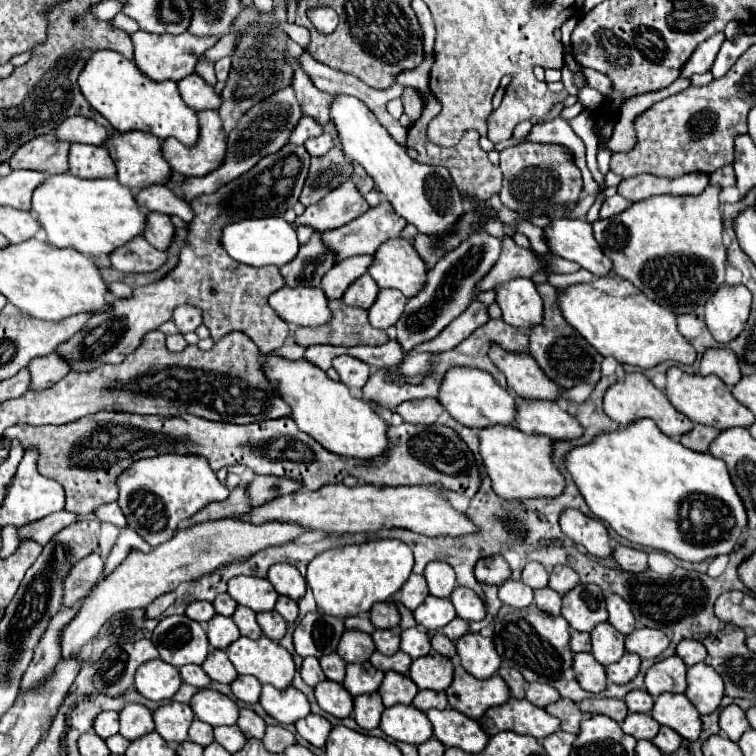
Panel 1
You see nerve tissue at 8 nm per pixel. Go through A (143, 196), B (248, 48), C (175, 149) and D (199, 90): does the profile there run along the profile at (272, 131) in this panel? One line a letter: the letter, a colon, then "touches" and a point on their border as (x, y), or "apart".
A: touches (183, 199)
B: touches (256, 104)
C: touches (214, 168)
D: apart

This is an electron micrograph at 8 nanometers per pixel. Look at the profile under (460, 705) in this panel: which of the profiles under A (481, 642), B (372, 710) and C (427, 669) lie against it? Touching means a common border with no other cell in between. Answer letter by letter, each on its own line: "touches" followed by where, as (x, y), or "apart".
A: touches (472, 674)
B: apart
C: touches (452, 677)

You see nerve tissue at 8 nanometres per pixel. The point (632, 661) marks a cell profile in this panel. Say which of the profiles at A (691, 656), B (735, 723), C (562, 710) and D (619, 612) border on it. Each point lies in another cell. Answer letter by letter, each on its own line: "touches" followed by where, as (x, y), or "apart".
A: apart
B: apart
C: apart
D: apart

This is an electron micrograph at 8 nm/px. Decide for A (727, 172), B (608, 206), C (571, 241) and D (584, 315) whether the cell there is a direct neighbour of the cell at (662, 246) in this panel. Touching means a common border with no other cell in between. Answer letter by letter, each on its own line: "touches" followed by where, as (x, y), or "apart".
A: touches (715, 184)
B: touches (616, 214)
C: touches (604, 254)
D: touches (645, 293)

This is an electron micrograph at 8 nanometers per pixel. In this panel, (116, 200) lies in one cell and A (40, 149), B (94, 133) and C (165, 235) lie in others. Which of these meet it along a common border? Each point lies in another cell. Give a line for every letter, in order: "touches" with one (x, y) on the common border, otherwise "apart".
A: touches (58, 173)
B: apart
C: touches (145, 223)

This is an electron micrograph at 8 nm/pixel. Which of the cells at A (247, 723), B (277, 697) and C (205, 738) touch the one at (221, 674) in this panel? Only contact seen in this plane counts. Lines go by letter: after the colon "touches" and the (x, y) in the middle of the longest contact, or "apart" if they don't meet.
A: apart
B: apart
C: apart

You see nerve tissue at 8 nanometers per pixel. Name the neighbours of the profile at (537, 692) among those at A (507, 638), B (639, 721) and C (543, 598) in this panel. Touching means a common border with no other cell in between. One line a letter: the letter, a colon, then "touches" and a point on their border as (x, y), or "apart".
A: touches (540, 682)
B: apart
C: apart

